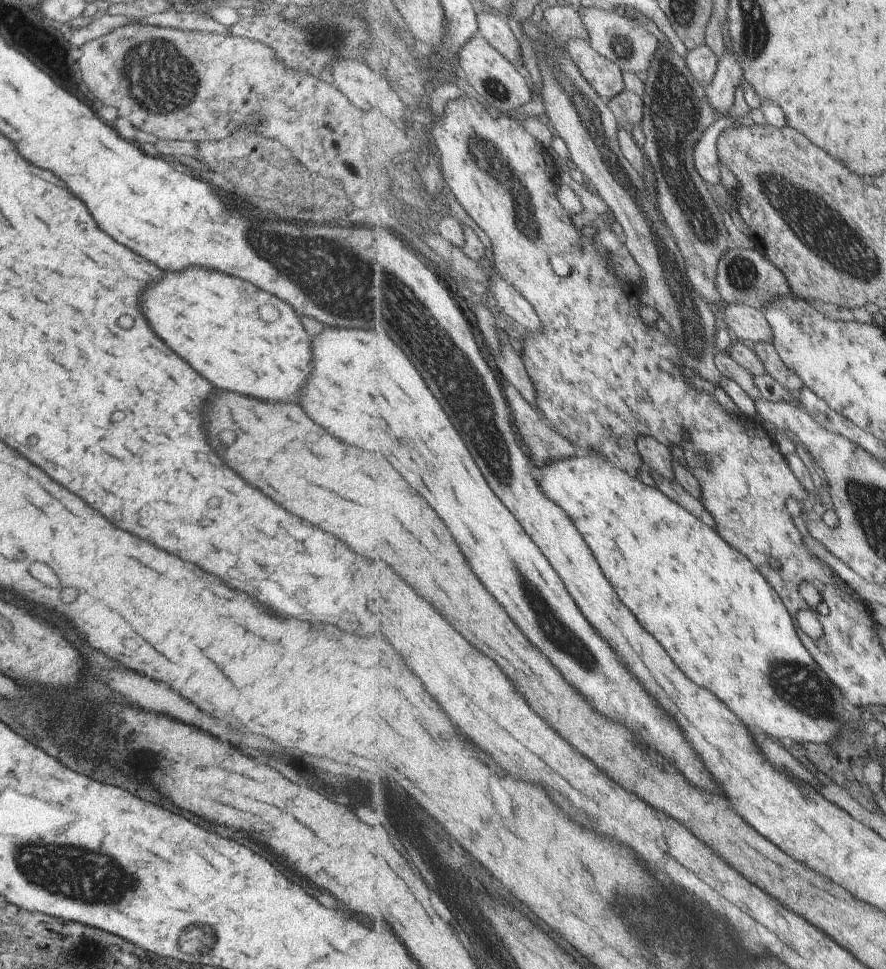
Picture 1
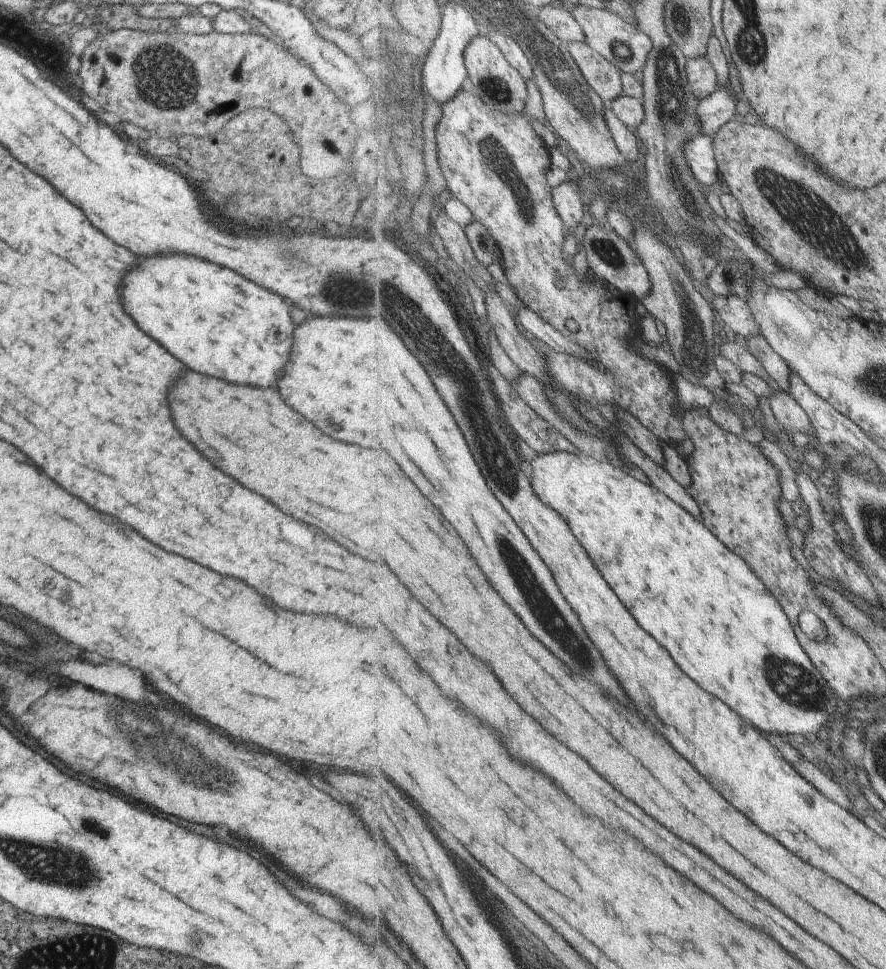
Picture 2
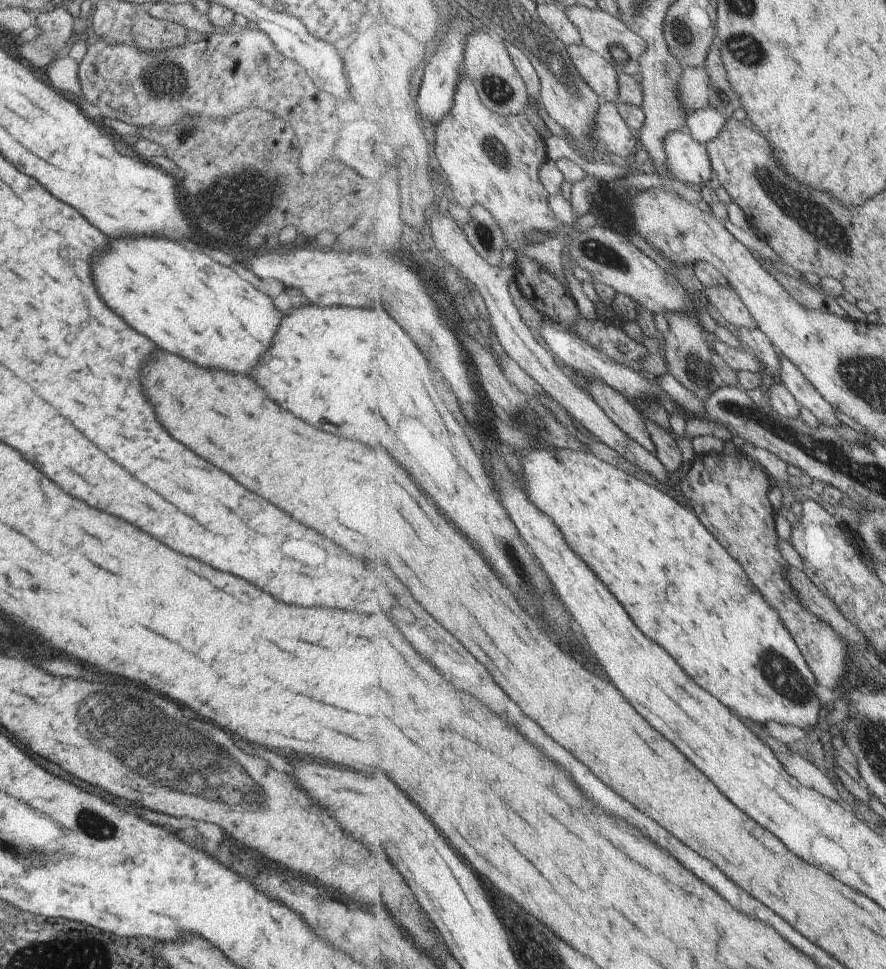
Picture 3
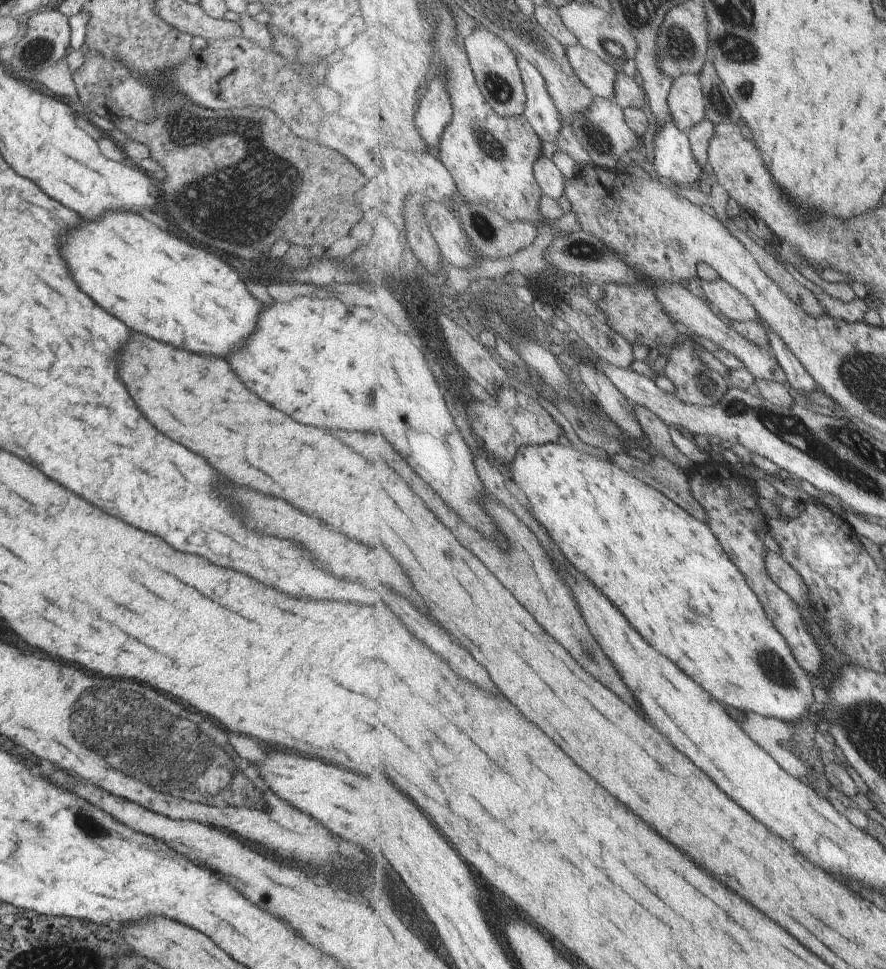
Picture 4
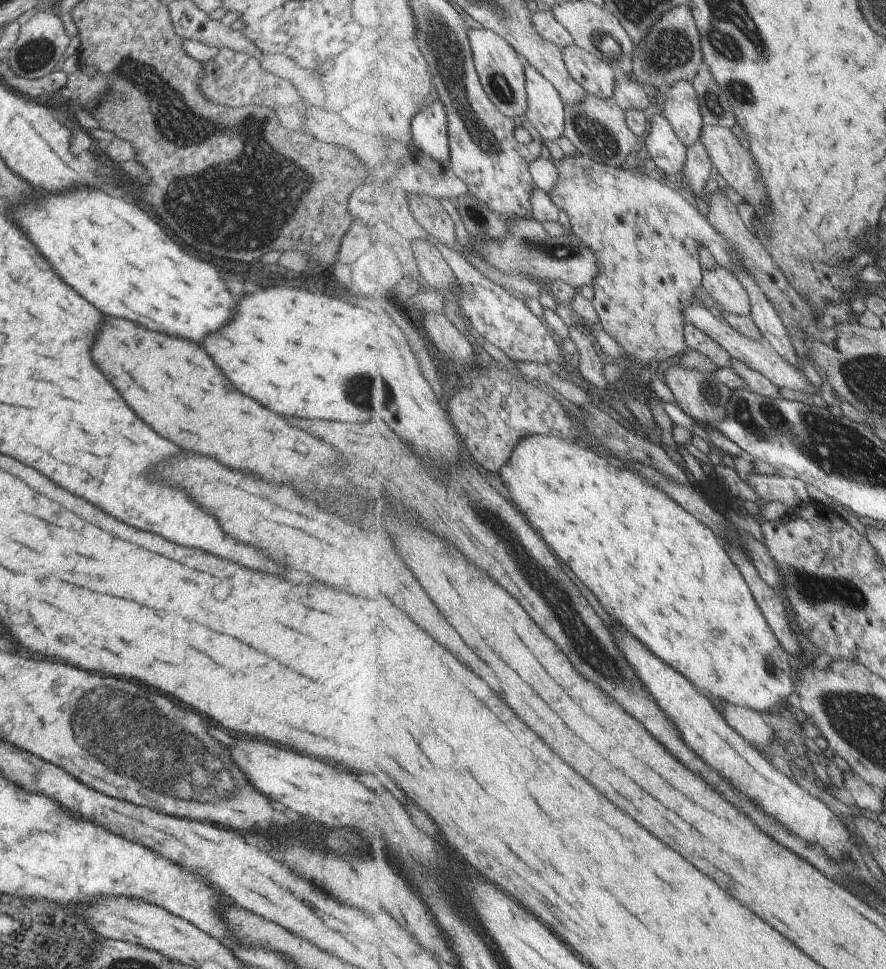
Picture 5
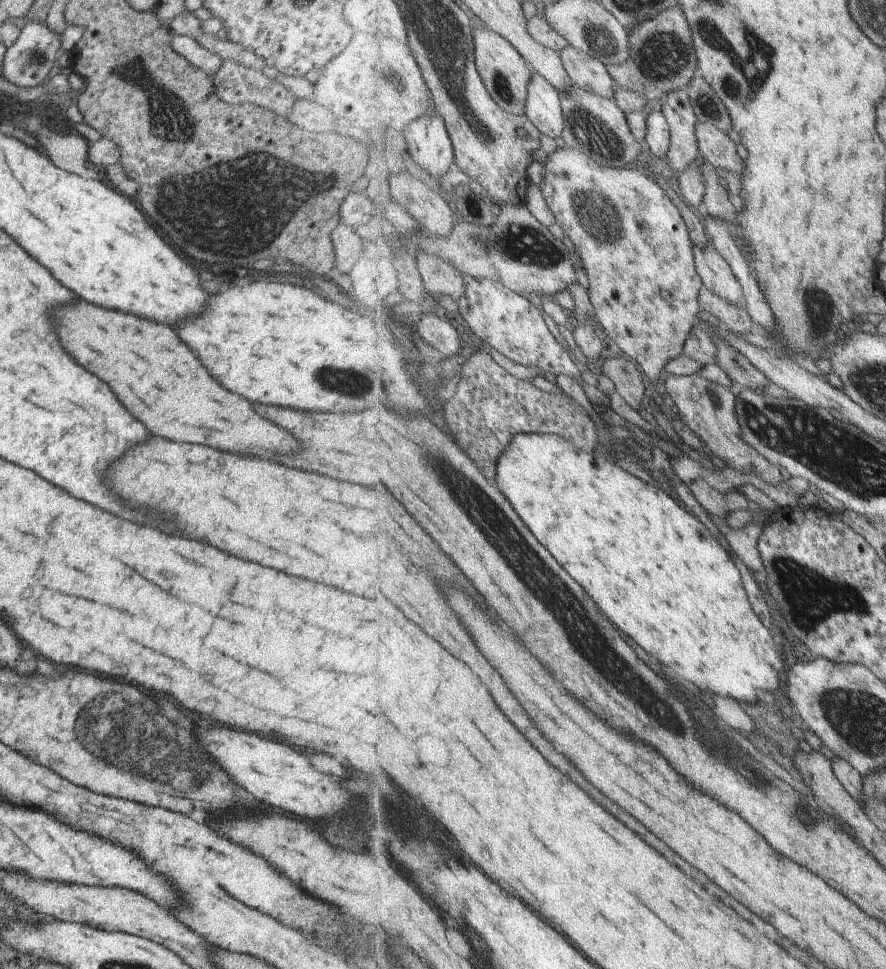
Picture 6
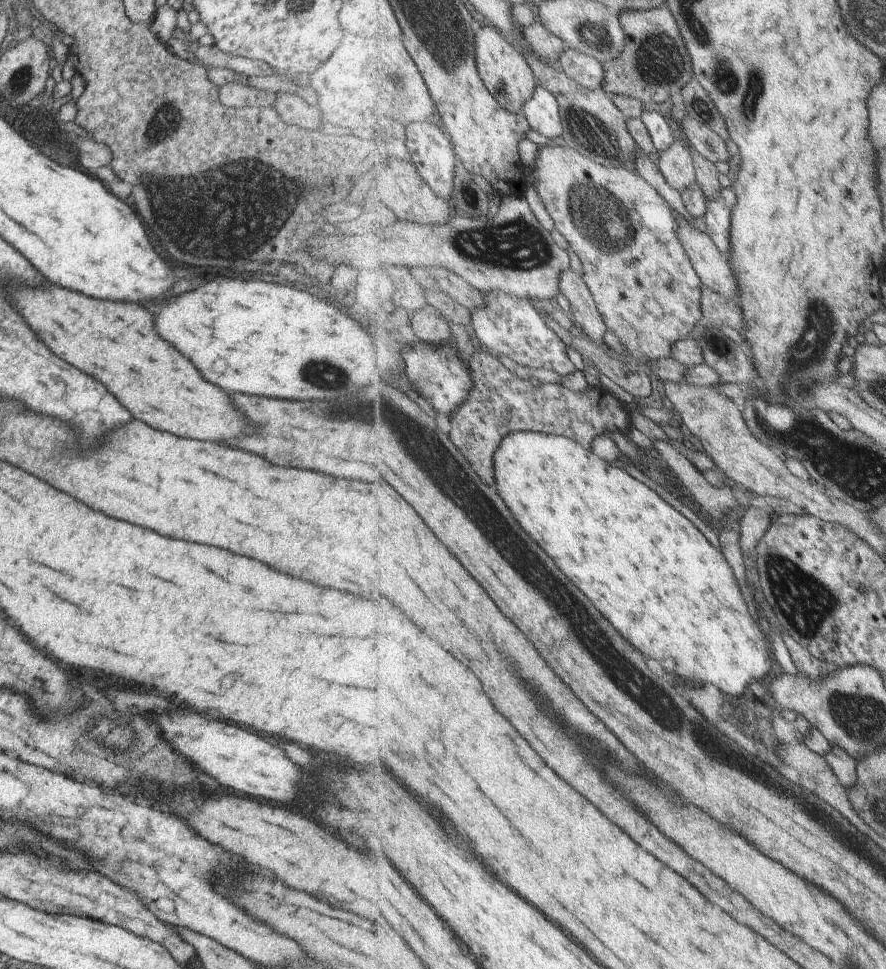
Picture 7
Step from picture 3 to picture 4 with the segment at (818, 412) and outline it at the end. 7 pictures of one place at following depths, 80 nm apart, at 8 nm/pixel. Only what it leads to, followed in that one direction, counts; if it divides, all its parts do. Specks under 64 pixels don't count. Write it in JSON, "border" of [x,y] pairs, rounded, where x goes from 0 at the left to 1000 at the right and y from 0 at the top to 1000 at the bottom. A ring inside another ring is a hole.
{"border":[[[865,338],[870,351],[871,364],[879,372],[879,378],[886,382],[889,389],[888,397],[902,407],[920,404],[921,393],[910,382],[907,375],[895,364],[895,361],[875,345],[871,338]]]}

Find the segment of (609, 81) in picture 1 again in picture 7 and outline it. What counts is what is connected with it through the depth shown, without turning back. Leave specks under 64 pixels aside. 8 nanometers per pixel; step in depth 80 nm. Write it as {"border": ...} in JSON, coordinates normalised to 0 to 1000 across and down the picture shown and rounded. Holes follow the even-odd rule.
{"border":[[[639,51],[630,61],[631,69],[641,76],[644,85],[665,91],[679,91],[682,88],[682,69],[675,61],[647,51]]]}

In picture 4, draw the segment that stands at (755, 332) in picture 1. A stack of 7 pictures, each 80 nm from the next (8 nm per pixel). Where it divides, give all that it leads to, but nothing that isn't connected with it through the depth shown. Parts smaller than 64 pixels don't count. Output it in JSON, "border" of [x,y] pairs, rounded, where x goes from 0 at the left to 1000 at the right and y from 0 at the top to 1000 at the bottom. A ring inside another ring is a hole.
{"border":[[[815,286],[809,289],[795,289],[791,291],[798,310],[827,332],[856,331],[854,320],[850,314]]]}

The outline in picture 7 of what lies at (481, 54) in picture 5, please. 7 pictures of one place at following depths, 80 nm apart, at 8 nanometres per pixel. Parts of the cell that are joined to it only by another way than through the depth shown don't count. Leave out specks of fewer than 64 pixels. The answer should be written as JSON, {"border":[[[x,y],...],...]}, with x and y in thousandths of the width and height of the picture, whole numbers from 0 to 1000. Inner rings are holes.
{"border":[[[547,24],[537,34],[537,65],[547,89],[563,107],[574,116],[589,118],[596,103],[603,100],[607,86],[588,52],[581,50],[563,30]]]}

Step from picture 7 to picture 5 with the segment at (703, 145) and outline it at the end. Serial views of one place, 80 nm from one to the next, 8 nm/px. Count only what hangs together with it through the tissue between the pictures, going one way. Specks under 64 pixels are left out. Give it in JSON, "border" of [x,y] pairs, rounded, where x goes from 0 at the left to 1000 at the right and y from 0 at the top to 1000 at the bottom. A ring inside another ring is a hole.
{"border":[[[796,129],[792,134],[791,144],[800,157],[804,172],[842,207],[843,213],[848,212],[850,214],[850,211],[852,211],[857,217],[861,217],[863,215],[863,200],[866,198],[863,198],[861,190],[857,188],[857,173],[854,173],[848,157],[845,157],[847,154],[842,155],[839,153],[836,144],[825,136],[825,132],[818,132],[816,130]]]}

